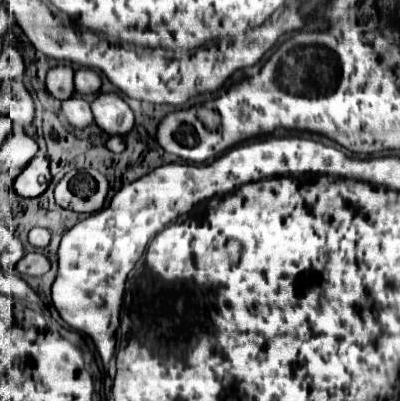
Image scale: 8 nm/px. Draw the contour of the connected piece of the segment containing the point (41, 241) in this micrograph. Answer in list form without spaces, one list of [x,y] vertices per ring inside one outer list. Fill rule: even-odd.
[[[33,227],[33,229],[29,231],[29,243],[31,243],[33,247],[45,249],[45,247],[49,245],[49,241],[51,241],[51,235],[49,235],[49,231],[43,229],[43,227]]]

